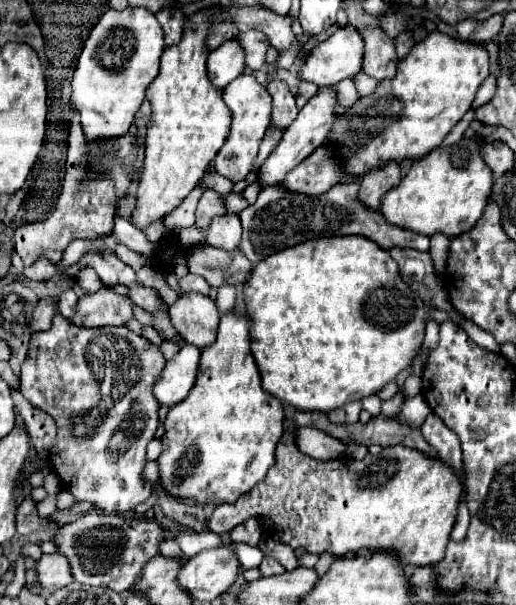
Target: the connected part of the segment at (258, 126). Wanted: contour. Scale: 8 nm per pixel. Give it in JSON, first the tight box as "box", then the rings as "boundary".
{"box":[215,73,271,181],"boundary":[[[243,73],[223,89],[223,101],[233,113],[233,123],[231,123],[231,133],[229,133],[223,149],[215,157],[215,169],[219,175],[223,175],[231,181],[241,181],[251,171],[253,161],[255,161],[257,151],[259,151],[259,145],[261,145],[265,131],[269,127],[271,95],[253,75]]]}

